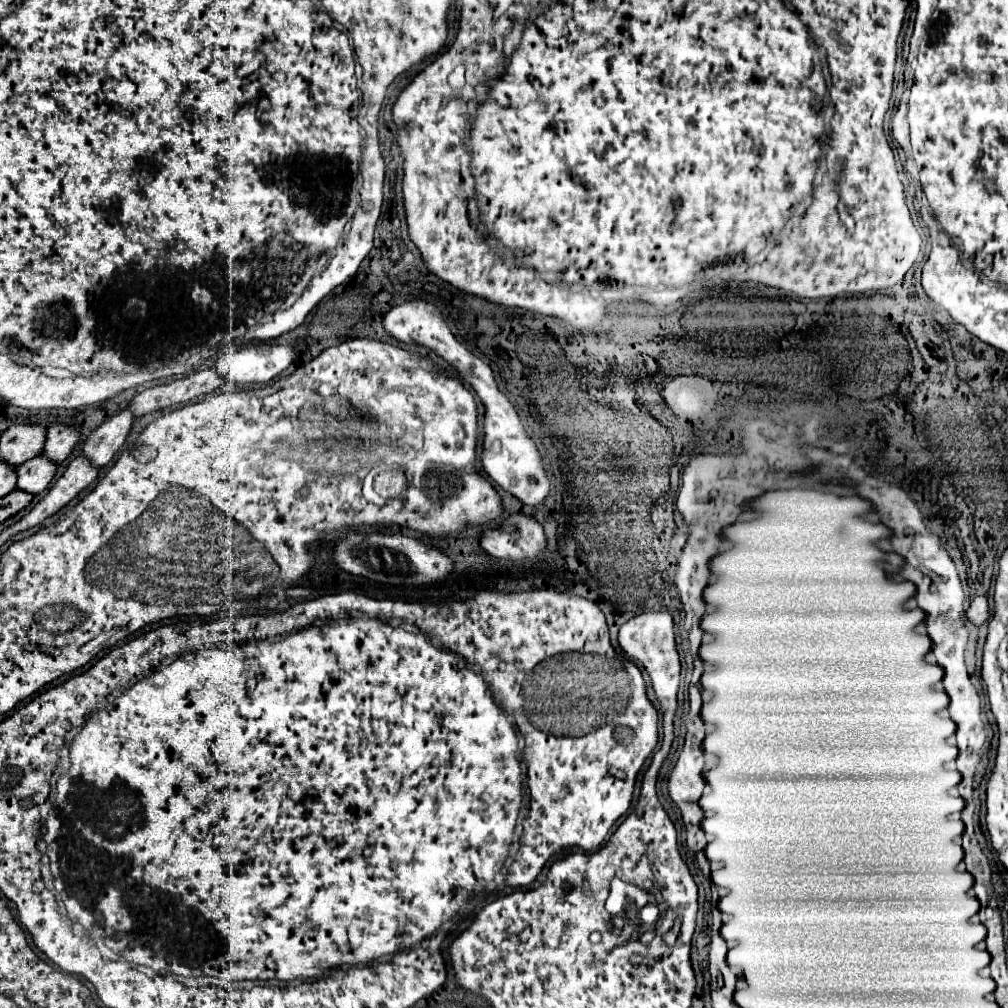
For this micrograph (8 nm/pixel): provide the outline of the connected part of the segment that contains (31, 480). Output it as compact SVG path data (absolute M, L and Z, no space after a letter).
M36 456L32 460L28 460L26 464L22 464L22 468L16 470L18 474L18 484L16 488L22 492L30 492L30 494L40 494L48 488L48 484L52 482L54 474L56 474L56 464L50 462L46 456Z

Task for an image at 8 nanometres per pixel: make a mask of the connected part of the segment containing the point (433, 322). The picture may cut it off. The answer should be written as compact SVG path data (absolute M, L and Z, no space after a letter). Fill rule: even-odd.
M410 300L394 306L388 314L382 318L384 330L388 336L402 344L418 344L430 348L436 356L446 360L454 370L458 370L460 378L472 386L472 390L480 396L484 404L484 444L482 444L482 468L484 472L506 492L516 496L528 506L538 506L544 502L544 498L550 492L550 480L546 478L542 470L542 462L538 456L538 450L532 442L532 438L526 434L518 412L514 404L498 390L494 382L494 374L488 364L484 364L480 358L476 358L472 352L468 352L450 332L446 322L442 320L442 314L436 306L424 302L424 300Z

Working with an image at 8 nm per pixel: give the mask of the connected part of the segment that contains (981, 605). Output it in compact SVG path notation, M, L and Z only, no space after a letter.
M976 596L970 604L970 608L966 610L966 620L974 626L980 626L988 620L988 598L986 596Z

